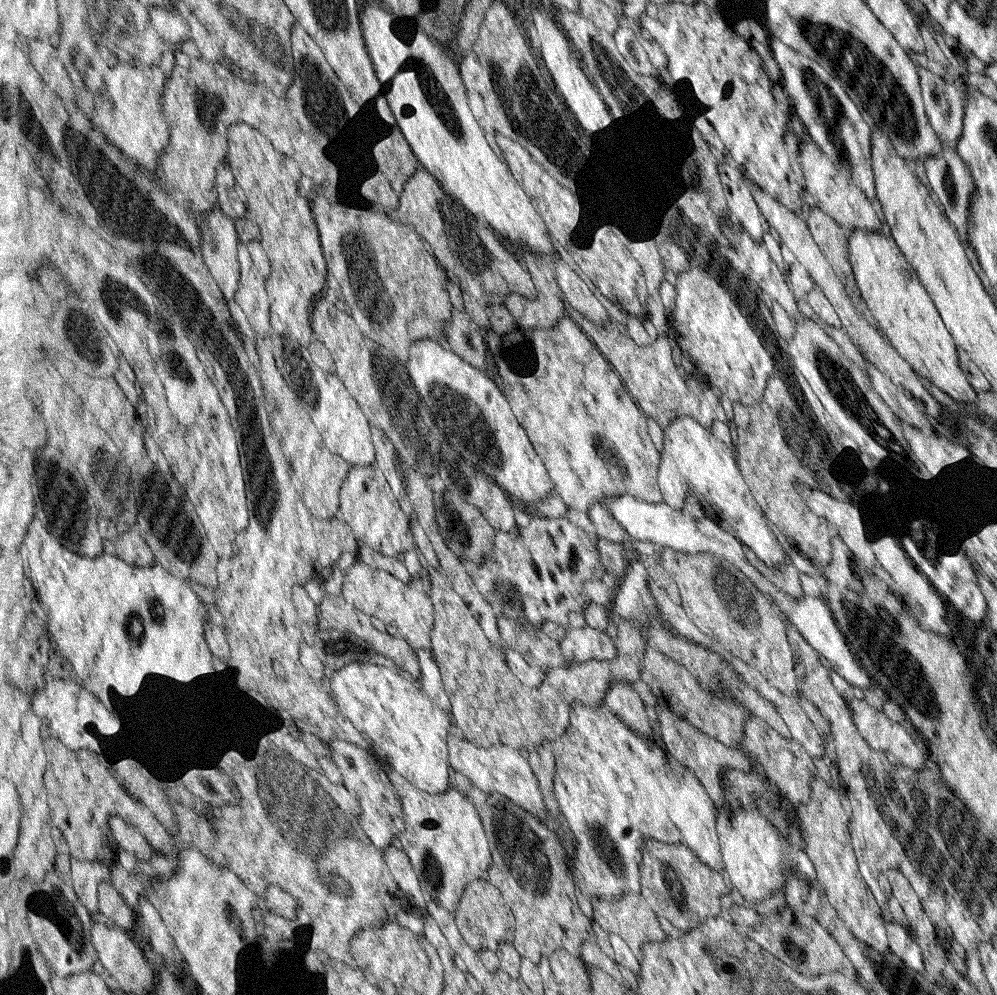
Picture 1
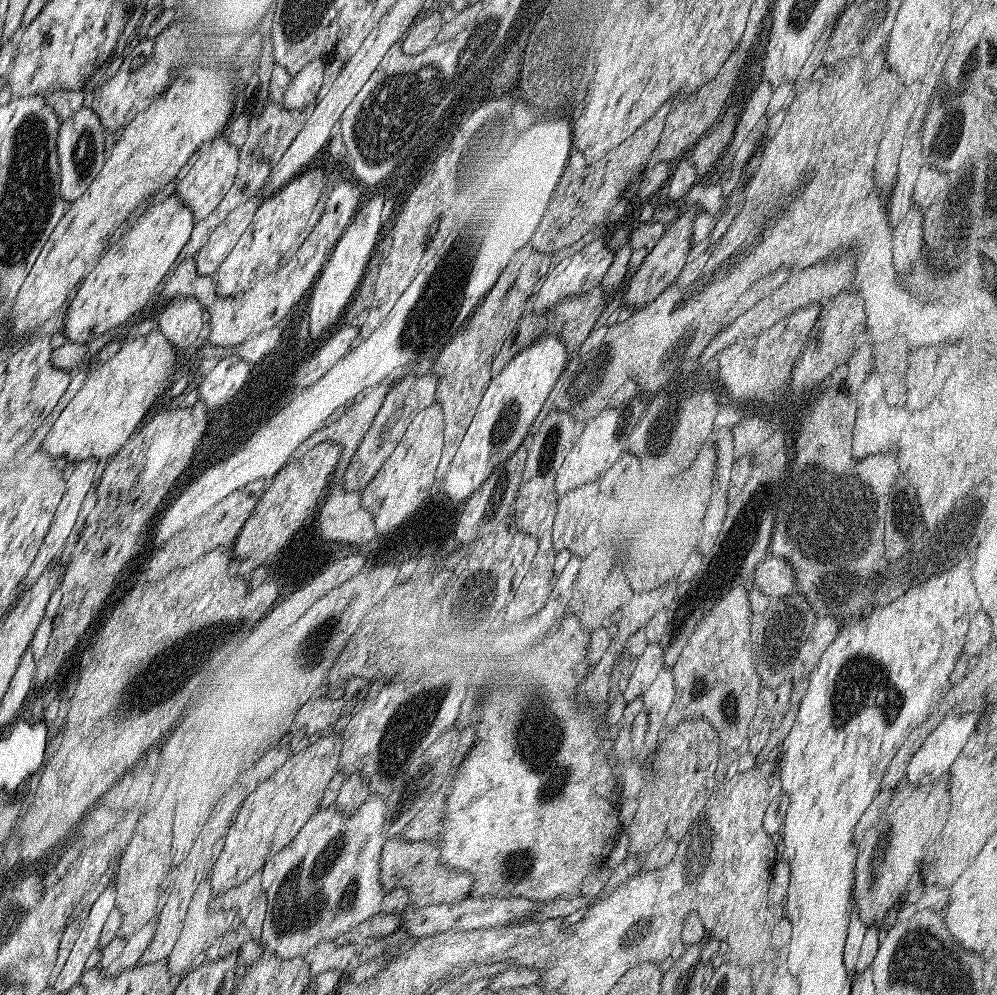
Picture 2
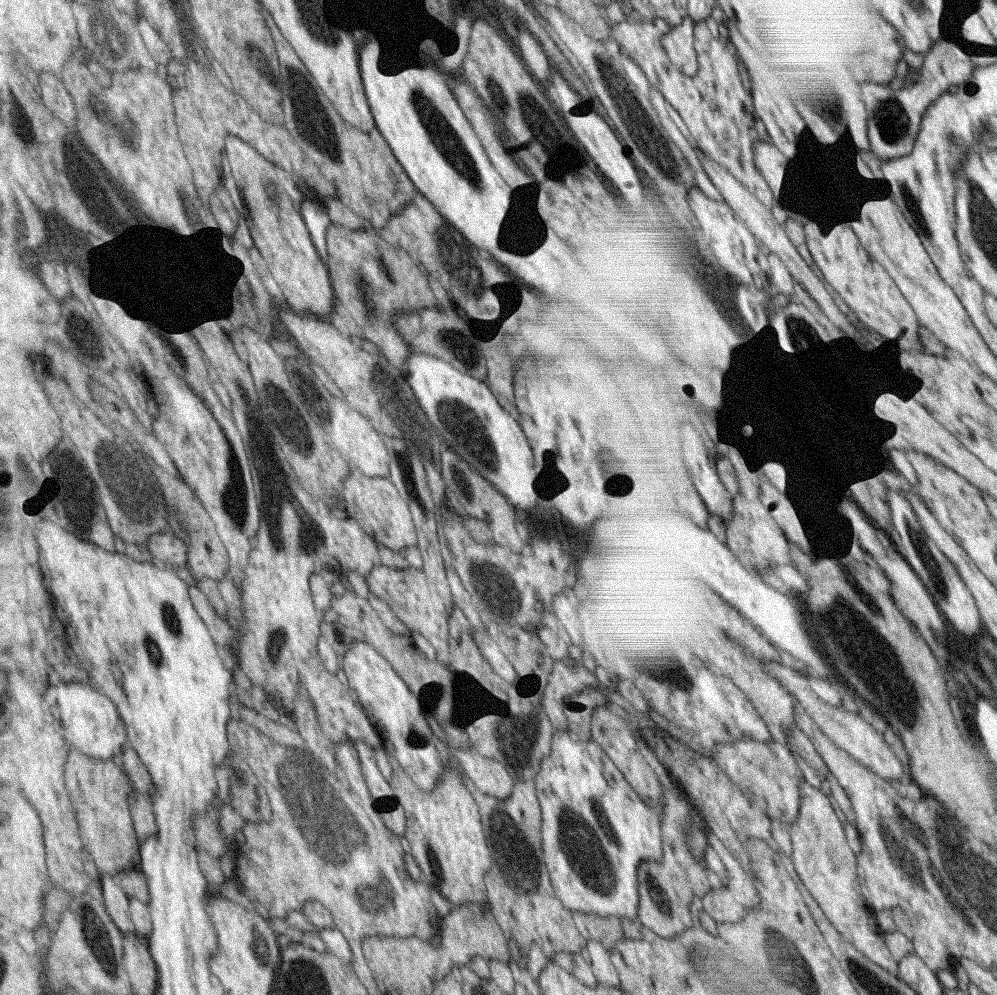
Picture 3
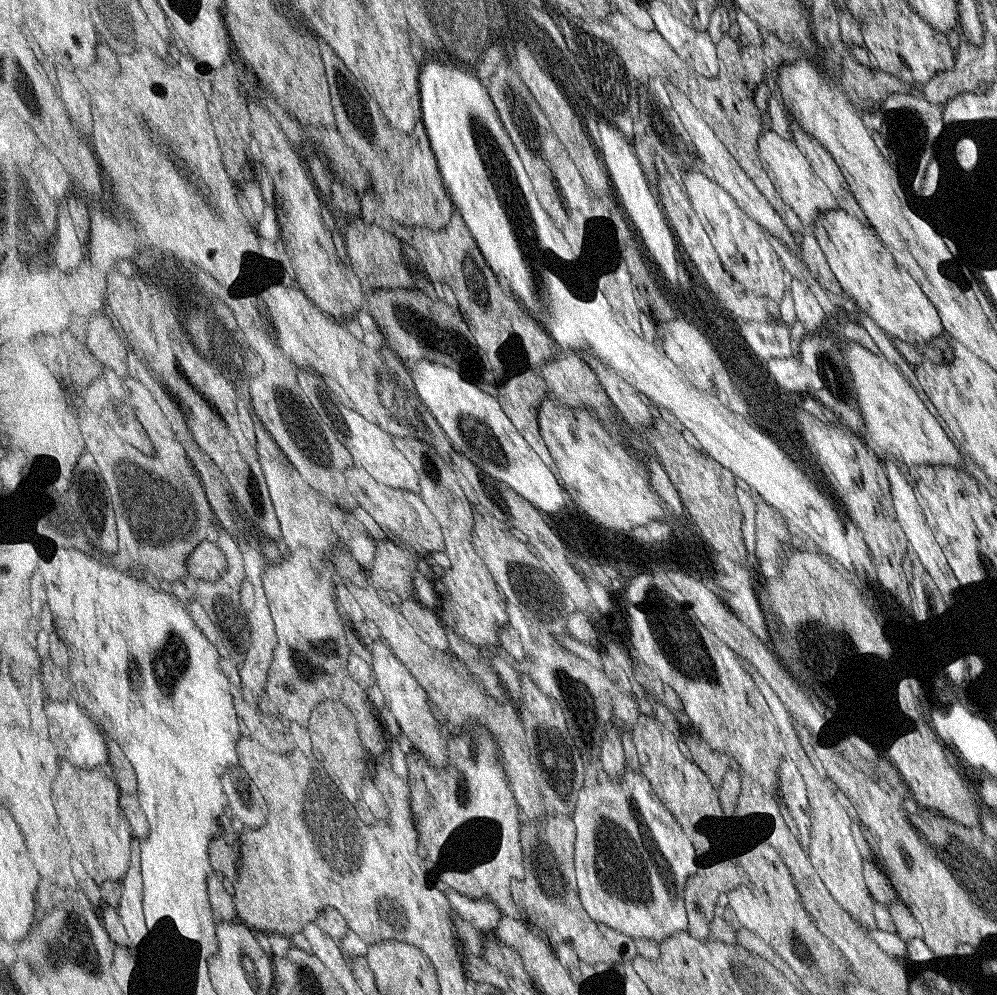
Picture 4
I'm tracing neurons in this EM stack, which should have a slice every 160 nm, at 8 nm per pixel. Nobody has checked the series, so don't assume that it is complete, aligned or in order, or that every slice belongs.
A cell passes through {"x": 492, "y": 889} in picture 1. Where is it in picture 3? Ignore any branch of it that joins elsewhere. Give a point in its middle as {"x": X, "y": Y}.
{"x": 407, "y": 971}

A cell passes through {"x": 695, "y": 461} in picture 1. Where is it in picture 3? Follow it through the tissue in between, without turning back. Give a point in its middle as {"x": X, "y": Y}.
{"x": 703, "y": 474}

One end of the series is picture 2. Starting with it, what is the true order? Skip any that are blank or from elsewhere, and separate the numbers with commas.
2, 4, 3, 1

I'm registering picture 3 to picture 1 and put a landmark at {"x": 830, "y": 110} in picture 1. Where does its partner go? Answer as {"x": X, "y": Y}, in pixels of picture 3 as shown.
{"x": 786, "y": 115}

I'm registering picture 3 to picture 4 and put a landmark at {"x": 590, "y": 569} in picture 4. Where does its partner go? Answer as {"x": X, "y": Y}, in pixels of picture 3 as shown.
{"x": 555, "y": 572}

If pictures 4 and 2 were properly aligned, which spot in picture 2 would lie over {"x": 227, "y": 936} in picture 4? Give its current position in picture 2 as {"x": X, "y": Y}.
{"x": 793, "y": 944}

